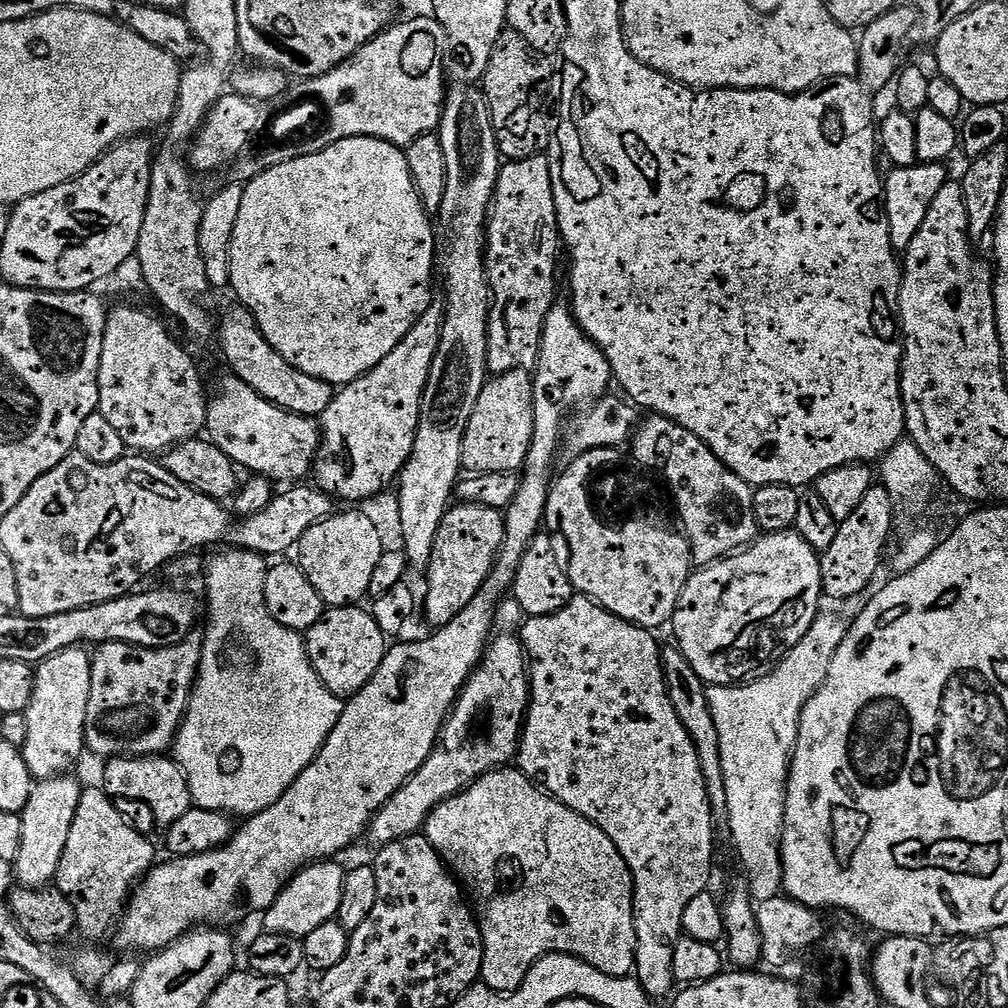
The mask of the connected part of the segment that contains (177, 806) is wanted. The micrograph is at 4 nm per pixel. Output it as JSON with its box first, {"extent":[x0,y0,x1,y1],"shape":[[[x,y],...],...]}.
{"extent":[102,755,194,826],"shape":[[[167,755],[113,756],[105,764],[108,765],[104,768],[102,781],[104,791],[117,801],[137,800],[138,803],[145,804],[161,826],[173,824],[178,818],[182,818],[182,814],[186,814],[186,810],[194,806],[186,774],[175,759]]]}

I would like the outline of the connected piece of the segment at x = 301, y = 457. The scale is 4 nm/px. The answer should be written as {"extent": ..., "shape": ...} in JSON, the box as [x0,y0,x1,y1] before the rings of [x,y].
{"extent":[206,374,320,482],"shape":[[[225,374],[216,384],[216,393],[211,393],[208,400],[208,422],[206,425],[207,439],[222,450],[232,460],[232,463],[241,469],[249,468],[249,473],[264,476],[267,480],[279,482],[279,480],[292,480],[288,482],[300,482],[304,475],[313,471],[316,463],[316,452],[320,449],[320,426],[313,417],[299,416],[288,412],[272,404],[266,398],[262,398],[246,382],[242,382],[237,376]]]}

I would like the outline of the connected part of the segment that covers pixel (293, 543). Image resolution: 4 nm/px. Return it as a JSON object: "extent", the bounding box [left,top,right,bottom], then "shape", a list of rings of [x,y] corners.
{"extent":[235,486,338,558],"shape":[[[292,486],[289,492],[273,495],[270,506],[266,506],[264,512],[253,516],[245,516],[239,521],[236,528],[235,547],[256,553],[257,556],[265,558],[280,558],[283,552],[288,552],[299,545],[301,538],[318,522],[333,515],[337,511],[338,504],[327,492],[320,491],[315,486],[300,488],[304,486]]]}

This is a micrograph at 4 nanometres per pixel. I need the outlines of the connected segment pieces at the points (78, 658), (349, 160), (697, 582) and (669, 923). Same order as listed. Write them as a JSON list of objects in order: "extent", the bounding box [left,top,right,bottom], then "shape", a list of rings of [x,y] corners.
[{"extent":[23,646,92,781],"shape":[[[84,646],[67,648],[42,663],[35,665],[34,694],[30,698],[30,706],[23,713],[26,718],[26,742],[24,757],[26,766],[30,766],[33,781],[50,780],[53,776],[63,776],[73,771],[72,767],[86,752],[84,731],[86,730],[86,714],[90,706],[90,686],[92,685],[92,656]]]},{"extent":[228,136,438,386],"shape":[[[369,136],[346,138],[342,142],[325,144],[318,154],[297,154],[290,162],[282,162],[282,166],[274,166],[258,174],[249,184],[243,185],[243,190],[242,206],[238,210],[238,222],[234,222],[234,234],[230,242],[228,271],[230,288],[236,291],[240,299],[237,301],[256,320],[256,326],[266,342],[270,342],[270,346],[274,346],[274,350],[282,354],[290,366],[294,366],[294,370],[302,370],[302,374],[310,374],[310,378],[318,378],[333,386],[353,384],[358,377],[365,376],[374,366],[378,366],[378,362],[382,362],[382,358],[386,358],[386,354],[390,354],[390,350],[402,342],[414,322],[418,322],[420,315],[434,303],[432,268],[434,272],[438,264],[438,236],[433,221],[432,224],[428,221],[431,220],[430,213],[416,193],[405,149]]]},{"extent":[670,530,823,686],"shape":[[[794,530],[791,532],[769,532],[753,540],[747,548],[731,556],[725,556],[724,559],[715,560],[712,564],[697,567],[692,575],[688,577],[686,586],[682,590],[676,613],[674,613],[670,621],[670,628],[676,631],[677,641],[675,640],[675,643],[678,645],[680,652],[686,654],[690,666],[694,666],[694,671],[698,674],[698,678],[702,678],[705,684],[709,686],[739,684],[749,678],[768,675],[787,652],[794,650],[794,646],[798,646],[798,642],[802,642],[802,638],[810,630],[810,626],[816,621],[816,617],[821,615],[820,600],[822,601],[823,591],[820,558],[810,546],[810,542],[803,540]]]},{"extent":[518,594,716,1002],"shape":[[[579,594],[573,595],[572,601],[566,606],[562,606],[562,610],[558,610],[549,616],[533,616],[525,619],[519,633],[519,639],[522,641],[527,659],[530,661],[530,671],[528,673],[528,714],[524,717],[524,733],[520,735],[520,751],[518,753],[518,767],[525,776],[534,784],[540,785],[549,796],[553,796],[559,804],[565,804],[570,810],[574,810],[578,814],[582,814],[582,818],[586,818],[590,822],[594,822],[594,826],[598,826],[608,835],[610,842],[614,842],[614,846],[618,846],[618,850],[622,854],[622,858],[628,864],[628,869],[632,871],[632,905],[634,906],[634,926],[636,927],[636,966],[634,969],[634,979],[642,986],[642,990],[646,990],[646,994],[651,996],[653,1001],[660,1002],[663,996],[671,997],[674,992],[676,979],[674,978],[674,945],[682,939],[684,931],[684,923],[682,922],[682,914],[686,914],[686,906],[690,906],[690,902],[694,898],[698,898],[698,894],[709,891],[708,879],[712,876],[712,851],[716,848],[716,836],[712,833],[712,823],[714,817],[712,815],[712,807],[708,801],[706,794],[706,782],[702,778],[702,766],[698,766],[698,754],[694,750],[694,742],[690,738],[690,734],[686,732],[686,726],[682,724],[678,718],[678,714],[674,710],[674,702],[670,702],[668,697],[668,687],[664,681],[664,667],[660,661],[661,645],[656,645],[656,640],[651,631],[646,628],[639,628],[636,624],[626,622],[622,618],[618,618],[614,614],[610,614],[600,604],[596,604],[587,596]]]}]

